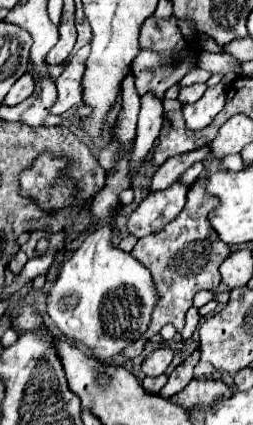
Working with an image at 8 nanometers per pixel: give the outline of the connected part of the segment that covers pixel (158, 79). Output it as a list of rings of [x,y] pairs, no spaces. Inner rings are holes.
[[[141,51],[133,63],[133,73],[135,73],[135,89],[139,97],[151,93],[157,99],[165,99],[165,91],[179,83],[185,73],[189,73],[193,67],[197,67],[197,59],[179,65],[177,69],[165,69],[161,65],[161,55],[155,51]]]

